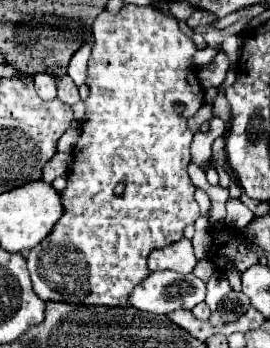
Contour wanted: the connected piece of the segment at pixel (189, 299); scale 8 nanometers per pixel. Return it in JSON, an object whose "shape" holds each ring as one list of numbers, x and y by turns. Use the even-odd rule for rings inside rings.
{"shape":[[156,271,130,295,130,305,150,313,170,313,174,309,192,309,204,301,206,283,192,273]]}

